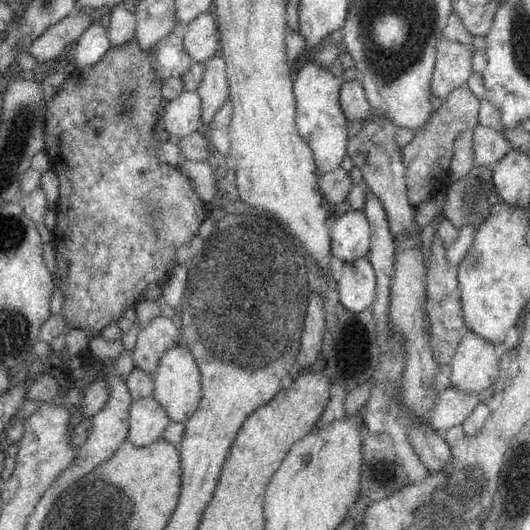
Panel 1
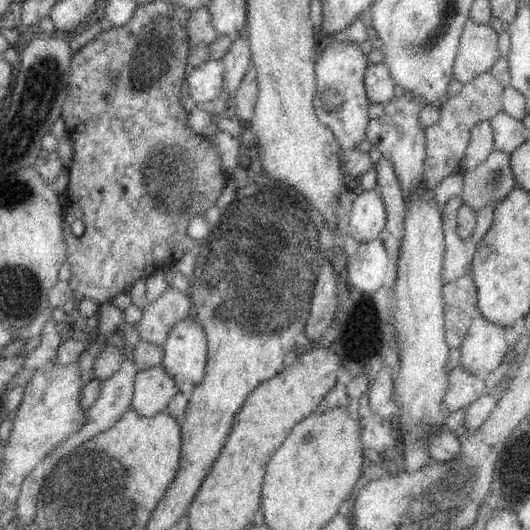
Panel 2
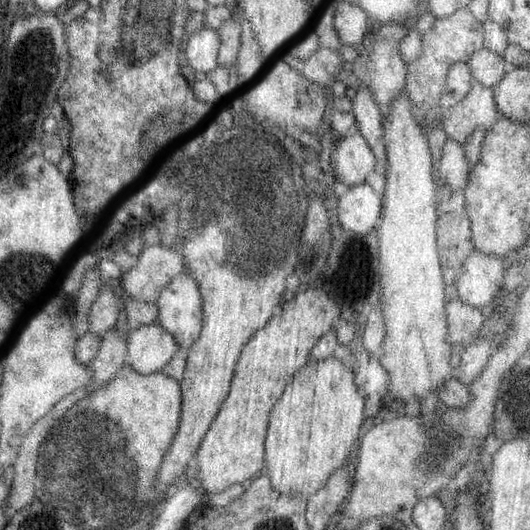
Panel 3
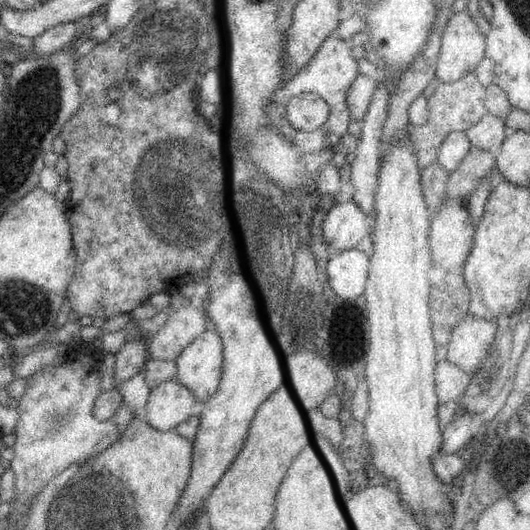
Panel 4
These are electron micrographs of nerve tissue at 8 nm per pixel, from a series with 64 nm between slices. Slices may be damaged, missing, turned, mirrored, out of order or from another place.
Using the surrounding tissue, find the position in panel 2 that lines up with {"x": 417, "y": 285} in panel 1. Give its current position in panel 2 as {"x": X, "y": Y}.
{"x": 428, "y": 269}

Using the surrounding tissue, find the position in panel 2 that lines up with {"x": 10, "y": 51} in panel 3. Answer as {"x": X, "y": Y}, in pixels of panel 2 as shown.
{"x": 20, "y": 70}

